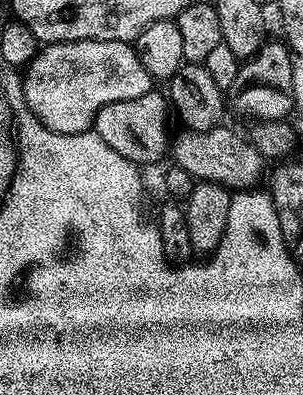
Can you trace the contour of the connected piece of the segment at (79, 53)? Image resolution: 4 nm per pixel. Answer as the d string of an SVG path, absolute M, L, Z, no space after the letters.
M76 40L46 44L23 72L26 109L59 134L79 134L94 127L99 110L111 102L134 100L154 91L155 81L139 62L137 49L123 40Z

